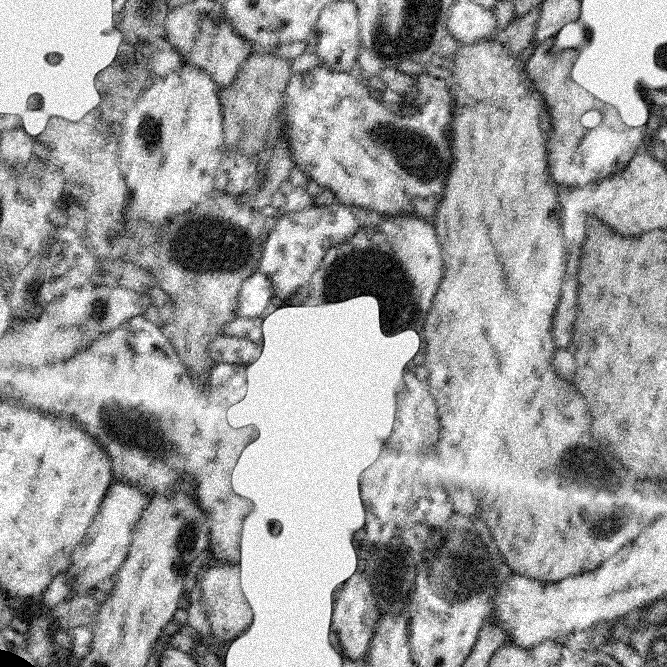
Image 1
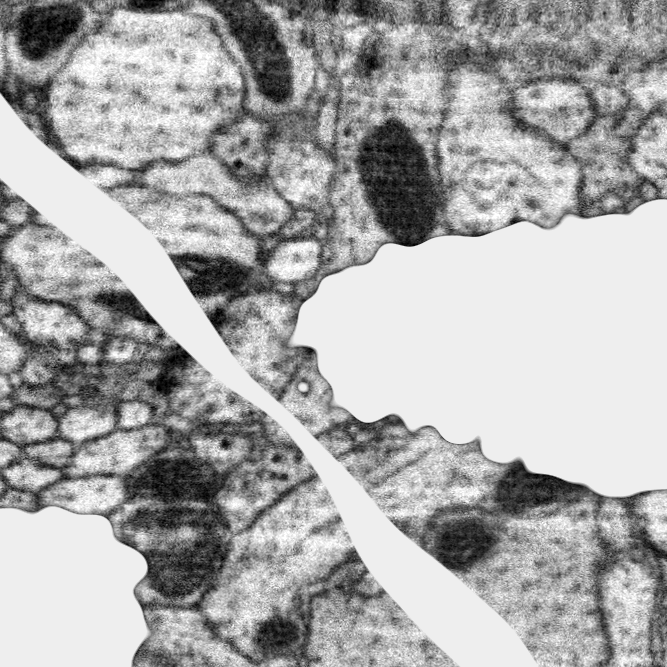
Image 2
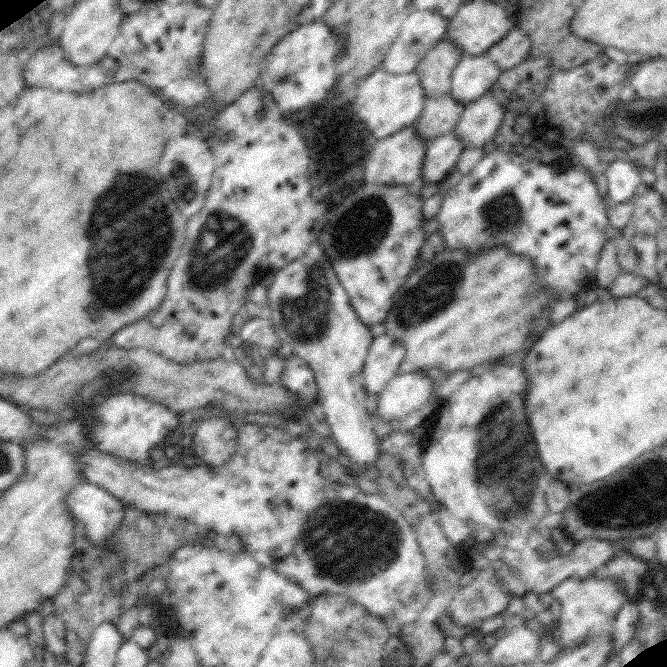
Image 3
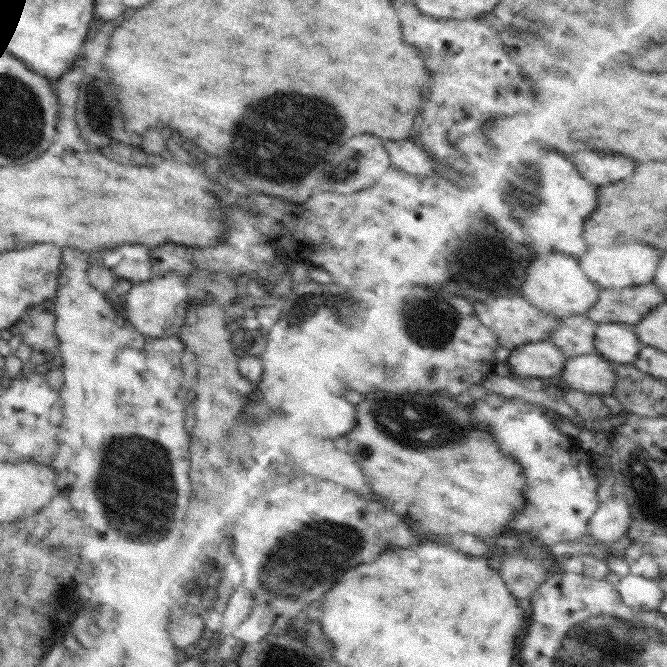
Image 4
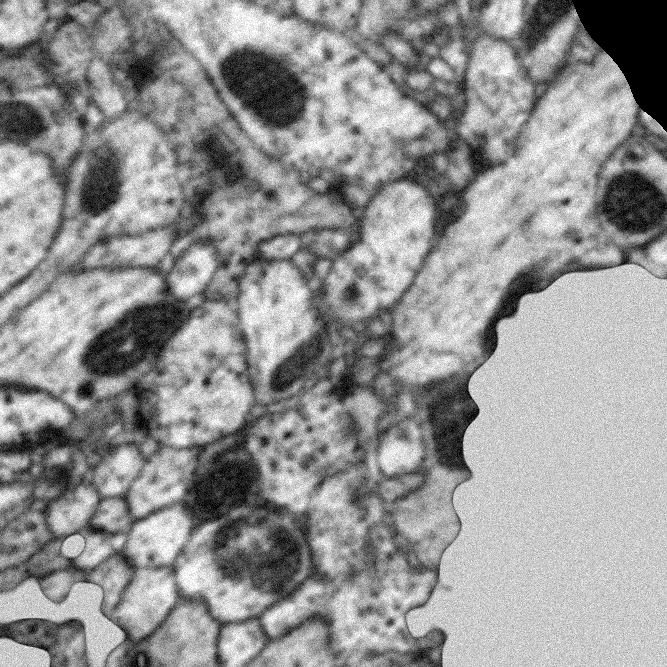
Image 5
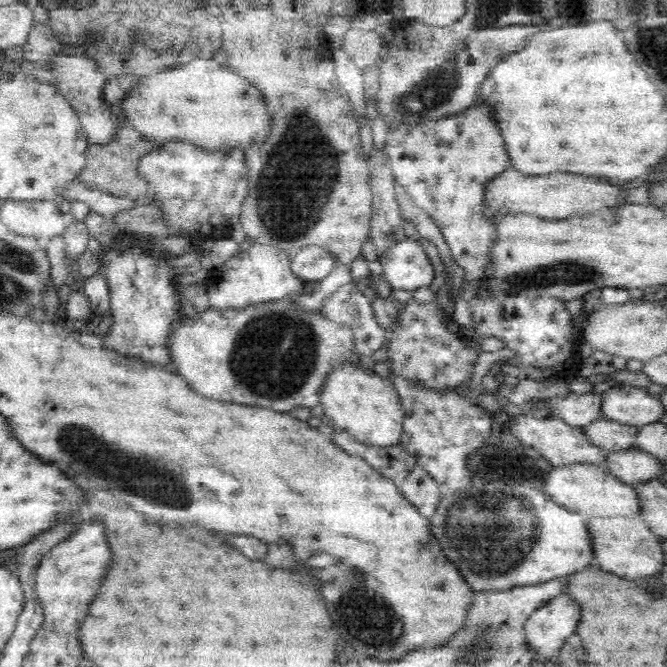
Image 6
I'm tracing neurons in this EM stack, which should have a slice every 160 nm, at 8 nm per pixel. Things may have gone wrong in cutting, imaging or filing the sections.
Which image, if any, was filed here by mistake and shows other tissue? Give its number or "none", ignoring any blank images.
none

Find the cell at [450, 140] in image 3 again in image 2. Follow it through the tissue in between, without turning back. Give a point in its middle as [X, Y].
[83, 424]

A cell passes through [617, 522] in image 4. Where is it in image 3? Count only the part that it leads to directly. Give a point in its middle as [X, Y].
[622, 178]

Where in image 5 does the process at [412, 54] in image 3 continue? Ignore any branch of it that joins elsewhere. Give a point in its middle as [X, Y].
[152, 592]

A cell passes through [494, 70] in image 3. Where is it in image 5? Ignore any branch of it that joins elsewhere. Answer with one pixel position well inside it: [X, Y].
[90, 546]

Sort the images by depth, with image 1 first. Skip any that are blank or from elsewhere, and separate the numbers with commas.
1, 6, 2, 5, 4, 3

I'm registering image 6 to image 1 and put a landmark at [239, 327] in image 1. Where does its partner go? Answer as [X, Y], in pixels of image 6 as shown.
[362, 250]

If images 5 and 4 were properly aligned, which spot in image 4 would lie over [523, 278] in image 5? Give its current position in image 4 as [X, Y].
[146, 161]

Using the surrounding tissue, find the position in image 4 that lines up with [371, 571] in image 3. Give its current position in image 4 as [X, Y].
[115, 528]

